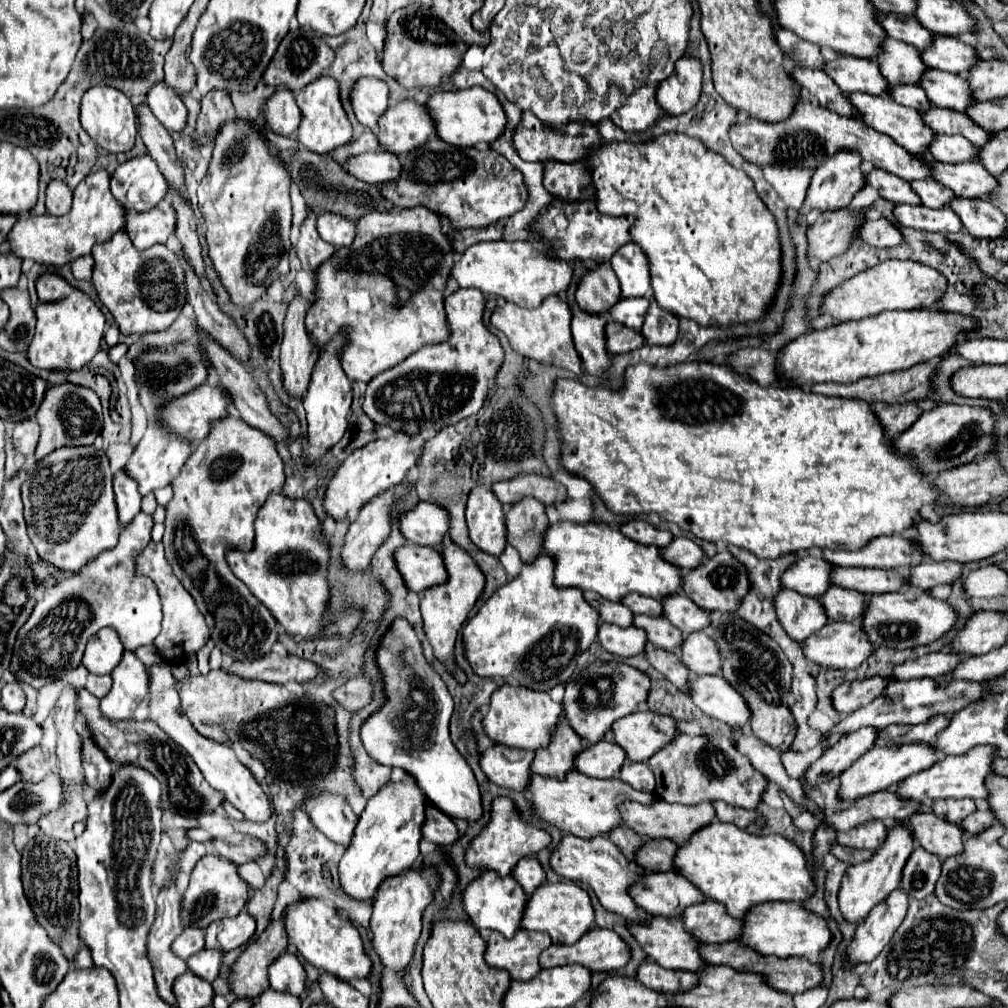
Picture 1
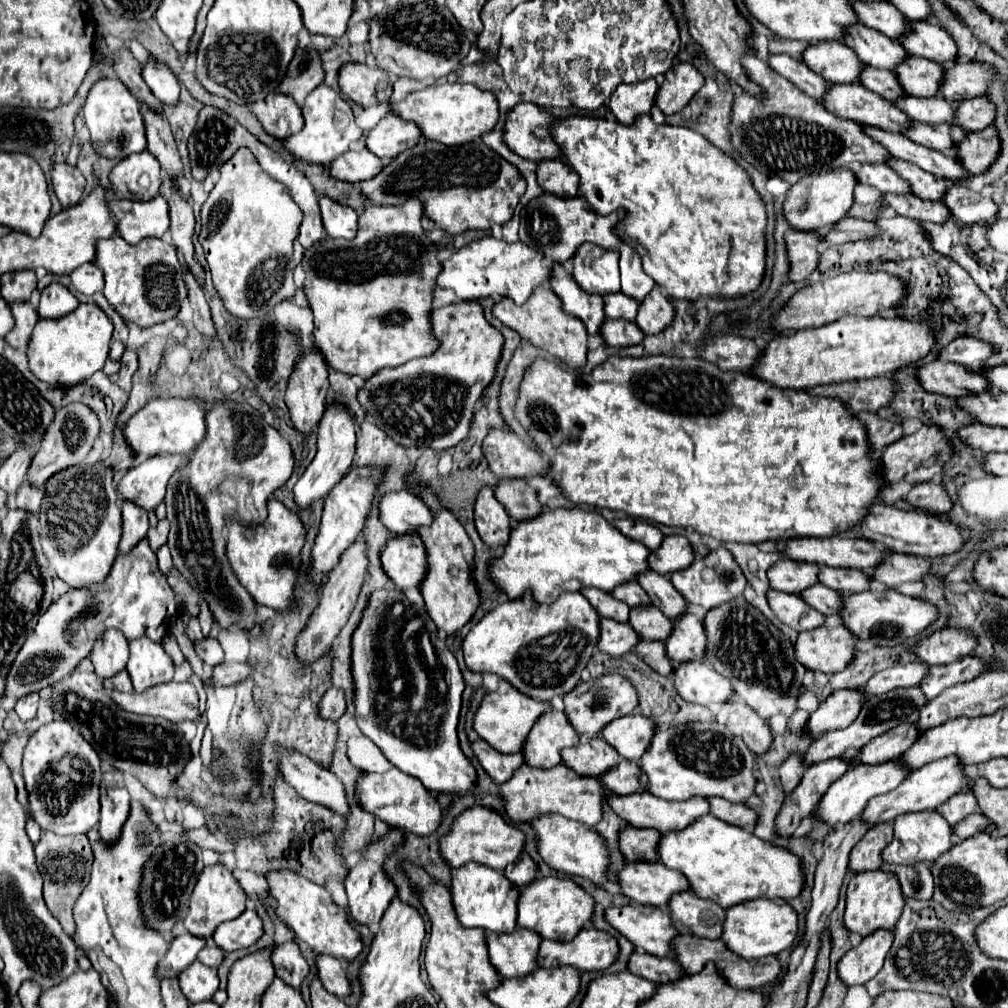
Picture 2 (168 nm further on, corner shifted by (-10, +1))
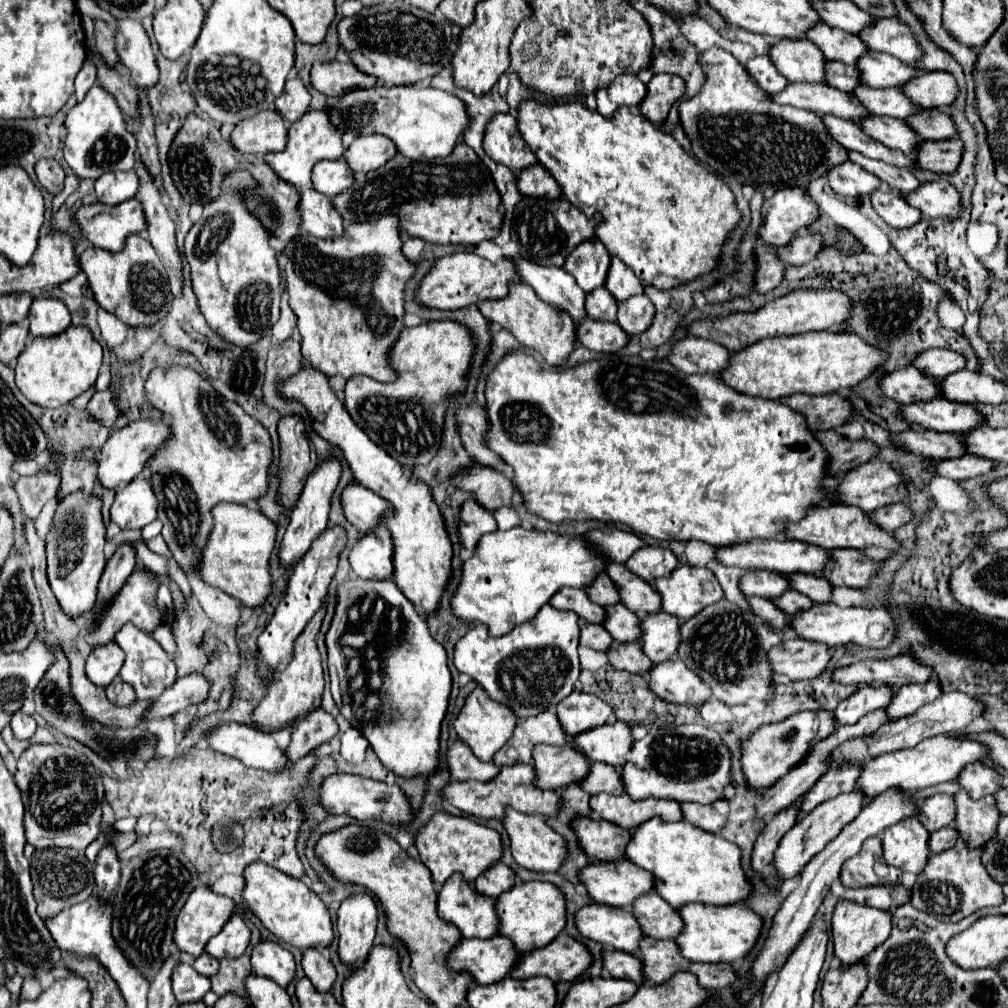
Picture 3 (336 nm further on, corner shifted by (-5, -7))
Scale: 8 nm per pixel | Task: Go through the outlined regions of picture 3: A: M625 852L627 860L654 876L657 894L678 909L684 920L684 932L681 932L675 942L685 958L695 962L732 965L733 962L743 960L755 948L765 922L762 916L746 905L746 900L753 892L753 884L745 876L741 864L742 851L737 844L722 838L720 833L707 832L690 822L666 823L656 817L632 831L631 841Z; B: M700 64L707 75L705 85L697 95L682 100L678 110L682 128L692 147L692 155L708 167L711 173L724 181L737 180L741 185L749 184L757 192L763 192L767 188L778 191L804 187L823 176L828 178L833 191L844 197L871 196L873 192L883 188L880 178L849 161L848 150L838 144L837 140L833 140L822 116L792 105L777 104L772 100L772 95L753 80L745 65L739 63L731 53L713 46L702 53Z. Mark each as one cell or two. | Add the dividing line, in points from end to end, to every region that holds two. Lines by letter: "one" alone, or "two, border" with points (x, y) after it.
A: two, border (745, 903), (715, 906), (713, 904), (692, 902), (686, 903), (678, 909)
B: two, border (848, 161), (832, 166), (826, 173), (827, 176)

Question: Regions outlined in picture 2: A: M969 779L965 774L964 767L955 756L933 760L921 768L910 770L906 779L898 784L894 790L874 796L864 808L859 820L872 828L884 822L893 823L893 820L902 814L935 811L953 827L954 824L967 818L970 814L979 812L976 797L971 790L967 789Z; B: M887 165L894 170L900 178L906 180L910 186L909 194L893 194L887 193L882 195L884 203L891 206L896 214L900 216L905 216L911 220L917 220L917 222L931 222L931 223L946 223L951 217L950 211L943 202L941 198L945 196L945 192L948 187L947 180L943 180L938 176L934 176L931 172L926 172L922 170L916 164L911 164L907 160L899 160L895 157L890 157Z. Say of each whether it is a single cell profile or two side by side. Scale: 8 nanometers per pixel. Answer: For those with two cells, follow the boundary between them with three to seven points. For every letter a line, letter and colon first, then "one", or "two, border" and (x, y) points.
A: two, border (967, 790), (954, 793), (935, 810)
B: two, border (910, 193), (925, 199), (940, 200)

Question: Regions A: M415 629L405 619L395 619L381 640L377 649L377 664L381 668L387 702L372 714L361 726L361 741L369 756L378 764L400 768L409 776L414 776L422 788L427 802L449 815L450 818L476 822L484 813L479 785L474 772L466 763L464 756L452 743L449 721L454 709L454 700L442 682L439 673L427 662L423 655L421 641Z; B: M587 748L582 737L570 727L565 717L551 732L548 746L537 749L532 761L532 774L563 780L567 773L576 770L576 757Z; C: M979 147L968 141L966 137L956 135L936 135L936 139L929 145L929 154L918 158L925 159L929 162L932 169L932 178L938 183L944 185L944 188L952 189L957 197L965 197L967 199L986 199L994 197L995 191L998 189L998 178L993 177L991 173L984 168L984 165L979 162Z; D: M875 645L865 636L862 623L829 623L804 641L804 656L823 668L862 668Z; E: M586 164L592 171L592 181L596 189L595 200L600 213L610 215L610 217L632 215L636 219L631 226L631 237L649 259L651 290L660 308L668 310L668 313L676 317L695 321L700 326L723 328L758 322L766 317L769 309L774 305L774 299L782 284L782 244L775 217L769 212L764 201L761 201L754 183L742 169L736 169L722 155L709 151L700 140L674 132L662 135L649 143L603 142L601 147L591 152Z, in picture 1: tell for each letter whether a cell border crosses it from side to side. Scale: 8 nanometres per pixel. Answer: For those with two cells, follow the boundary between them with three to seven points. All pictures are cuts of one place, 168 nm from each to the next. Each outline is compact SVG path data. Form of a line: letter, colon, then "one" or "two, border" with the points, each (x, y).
A: one
B: one
C: two, border (928, 155), (936, 160), (950, 164), (972, 160), (978, 162)
D: one
E: one

